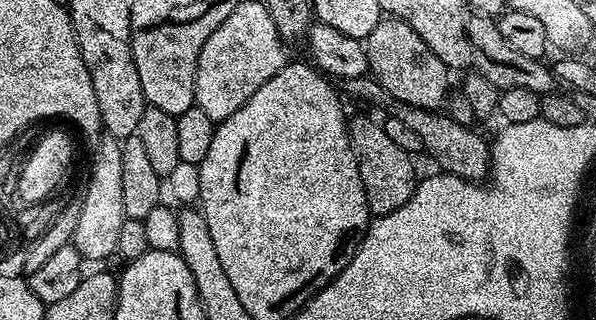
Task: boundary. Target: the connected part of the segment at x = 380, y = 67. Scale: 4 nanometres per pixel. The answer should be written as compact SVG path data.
M383 19L375 31L363 39L363 44L369 73L396 101L436 111L446 104L445 88L449 85L450 70L407 22Z

